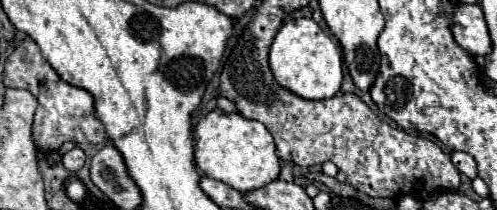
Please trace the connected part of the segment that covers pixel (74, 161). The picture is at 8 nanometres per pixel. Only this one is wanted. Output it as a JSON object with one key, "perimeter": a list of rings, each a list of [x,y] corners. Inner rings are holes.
{"perimeter":[[[72,148],[70,152],[66,152],[64,156],[62,156],[62,164],[64,164],[64,168],[66,170],[72,170],[72,172],[76,172],[76,170],[80,170],[82,166],[84,166],[84,162],[86,162],[86,156],[84,156],[84,152],[82,152],[82,148]]]}

